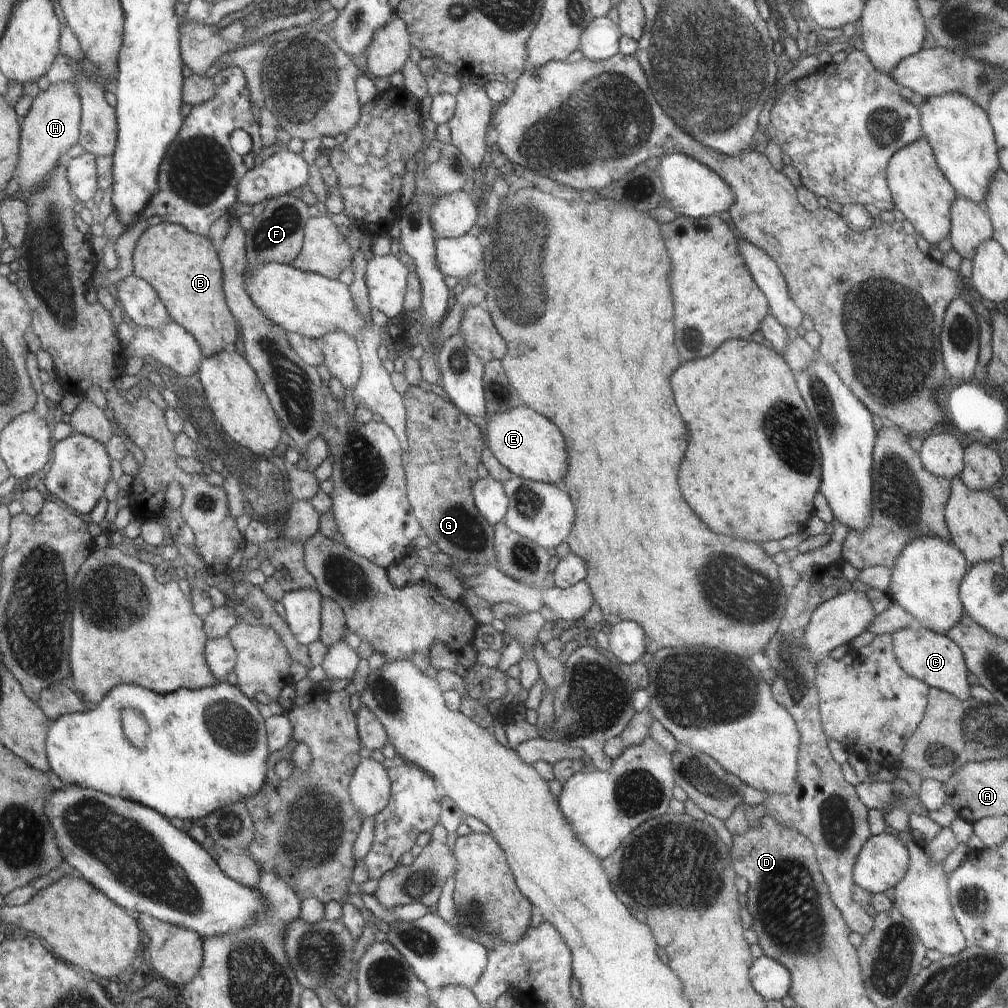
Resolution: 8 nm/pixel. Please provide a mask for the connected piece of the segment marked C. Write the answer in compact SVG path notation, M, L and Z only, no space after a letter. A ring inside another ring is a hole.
M921 624L919 627L903 628L892 636L896 662L909 675L931 687L948 691L960 700L971 696L970 687L973 680L965 665L963 652L948 635L934 632Z

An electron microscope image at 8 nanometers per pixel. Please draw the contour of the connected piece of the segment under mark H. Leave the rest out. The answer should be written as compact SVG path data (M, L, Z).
M72 81L51 84L48 90L40 91L34 98L23 122L23 137L20 138L20 164L18 170L26 185L22 190L31 191L32 184L42 182L60 158L79 142L82 127L82 97L79 87Z

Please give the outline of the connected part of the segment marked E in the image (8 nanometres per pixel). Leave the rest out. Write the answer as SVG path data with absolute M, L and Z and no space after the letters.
M511 408L483 420L483 424L494 456L514 476L541 483L562 484L562 478L568 470L568 454L560 430L548 418L536 414L530 408Z

